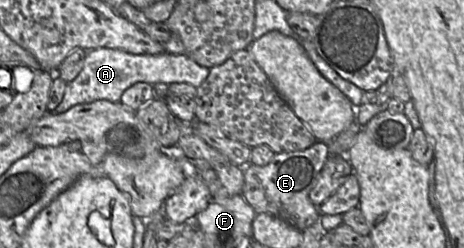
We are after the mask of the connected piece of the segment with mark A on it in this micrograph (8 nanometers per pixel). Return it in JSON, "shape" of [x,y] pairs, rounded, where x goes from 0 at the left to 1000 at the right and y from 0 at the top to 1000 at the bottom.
{"shape":[[[211,194],[190,206],[170,302],[144,335],[134,411],[114,456],[129,460],[168,419],[190,419],[209,403],[259,411],[265,371],[297,331],[325,343],[336,335],[405,335],[427,355],[450,302],[450,274],[431,266],[397,222],[353,210],[341,222],[291,222],[256,198]]]}

